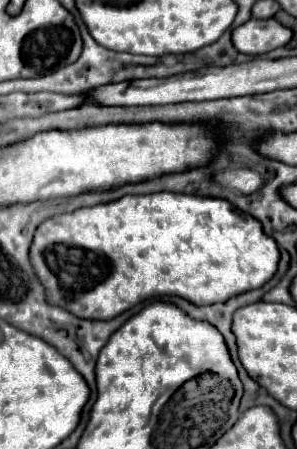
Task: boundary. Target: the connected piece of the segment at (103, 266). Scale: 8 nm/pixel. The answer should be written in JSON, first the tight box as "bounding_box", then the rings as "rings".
{"bounding_box":[31,193,279,319],"rings":[[[153,193],[153,195],[125,195],[119,201],[95,205],[95,207],[83,207],[73,213],[63,213],[57,217],[51,217],[43,221],[35,233],[33,245],[31,245],[31,263],[41,279],[41,283],[47,289],[47,299],[53,305],[59,305],[73,315],[81,319],[113,319],[115,315],[135,307],[135,303],[141,303],[143,299],[151,295],[179,295],[183,299],[189,299],[195,305],[211,305],[215,301],[227,301],[227,297],[235,297],[239,293],[247,293],[251,289],[263,287],[275,273],[279,265],[279,247],[275,245],[275,239],[263,233],[263,227],[255,217],[247,217],[247,213],[239,213],[235,205],[231,205],[225,199],[217,197],[201,197],[201,195],[177,195],[177,193]]]}

